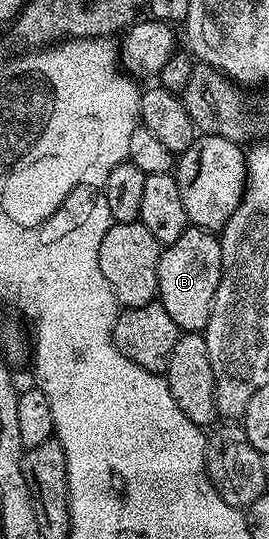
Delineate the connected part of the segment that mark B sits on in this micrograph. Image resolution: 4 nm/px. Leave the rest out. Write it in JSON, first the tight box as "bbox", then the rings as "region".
{"bbox":[157,225,223,332],"region":[[[188,225],[185,232],[181,232],[178,240],[173,244],[162,247],[157,264],[157,280],[159,281],[159,293],[157,301],[163,305],[165,312],[173,319],[173,324],[179,326],[183,332],[206,331],[211,313],[213,312],[213,296],[217,296],[217,284],[221,280],[223,271],[223,253],[219,238],[212,231],[200,230],[199,227]]]}

